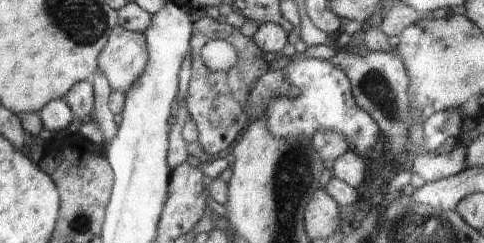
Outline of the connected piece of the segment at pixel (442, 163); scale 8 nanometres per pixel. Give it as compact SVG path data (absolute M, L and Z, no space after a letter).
M463 145L451 151L421 153L413 161L413 172L426 182L439 181L464 171L467 165Z

